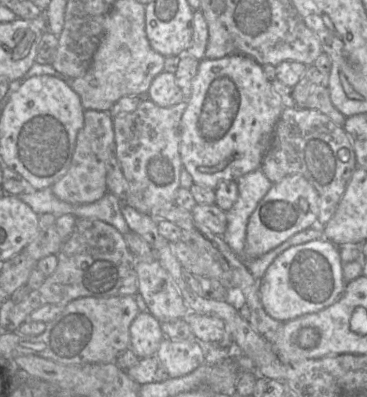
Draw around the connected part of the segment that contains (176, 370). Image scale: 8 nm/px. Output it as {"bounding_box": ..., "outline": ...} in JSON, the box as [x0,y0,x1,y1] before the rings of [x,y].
{"bounding_box":[155,338,205,378],"outline":[[[164,338],[155,355],[170,378],[181,378],[205,364],[205,354],[195,341],[172,341]]]}

